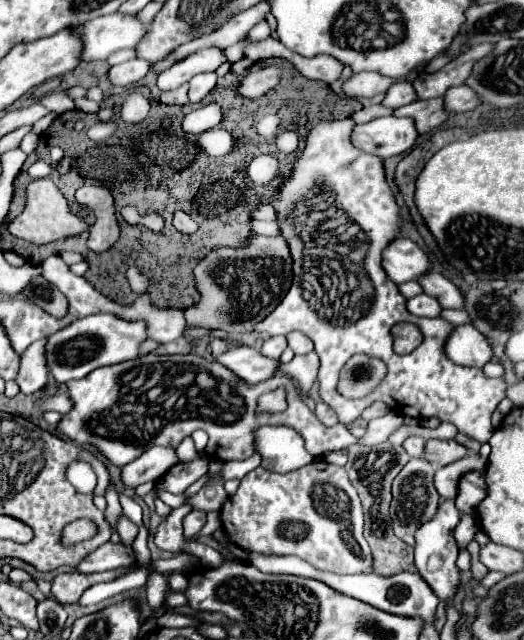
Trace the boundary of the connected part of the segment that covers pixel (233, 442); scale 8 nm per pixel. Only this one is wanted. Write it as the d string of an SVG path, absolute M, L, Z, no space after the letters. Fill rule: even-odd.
M145 354L145 356L139 356L139 360L127 360L127 362L121 362L121 364L113 364L113 366L101 366L81 380L67 382L67 388L69 388L69 398L73 402L73 408L67 414L63 414L61 422L57 424L57 432L61 436L73 440L75 444L97 448L115 466L125 466L125 464L133 462L135 458L139 458L151 446L177 448L181 444L181 440L191 436L191 432L197 430L197 428L201 428L209 434L207 456L213 458L213 454L215 454L217 460L227 462L227 460L247 460L255 452L253 450L253 430L263 426L263 424L293 426L303 436L305 448L313 456L321 456L321 454L333 452L333 450L345 450L349 444L357 442L365 446L381 444L389 438L389 434L393 430L397 430L403 424L401 414L389 412L389 414L385 414L381 418L375 418L367 424L367 436L365 438L354 438L343 424L335 424L335 426L321 424L319 418L303 402L303 398L301 398L301 394L299 394L299 390L297 390L297 386L291 378L287 378L283 374L275 374L269 380L263 380L261 384L249 384L249 382L241 380L239 376L235 376L231 370L223 368L221 364L217 364L213 360L207 360L203 356L195 356L195 354L177 354L177 356ZM281 386L287 392L287 410L283 410L283 412L261 412L259 414L257 412L259 396L265 394L265 392L273 392Z

